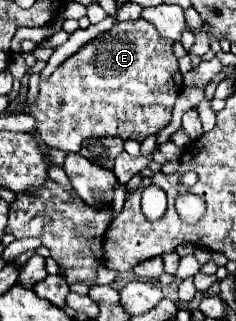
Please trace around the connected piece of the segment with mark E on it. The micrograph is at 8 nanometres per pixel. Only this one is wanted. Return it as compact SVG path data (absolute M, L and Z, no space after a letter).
M142 18L114 24L100 38L92 40L80 52L64 60L48 80L40 80L36 102L24 102L20 112L30 114L36 120L36 132L48 148L58 148L64 152L78 152L82 140L90 136L118 136L122 140L142 142L150 134L156 134L170 124L174 102L184 86L172 46L174 40L162 38L156 28Z

